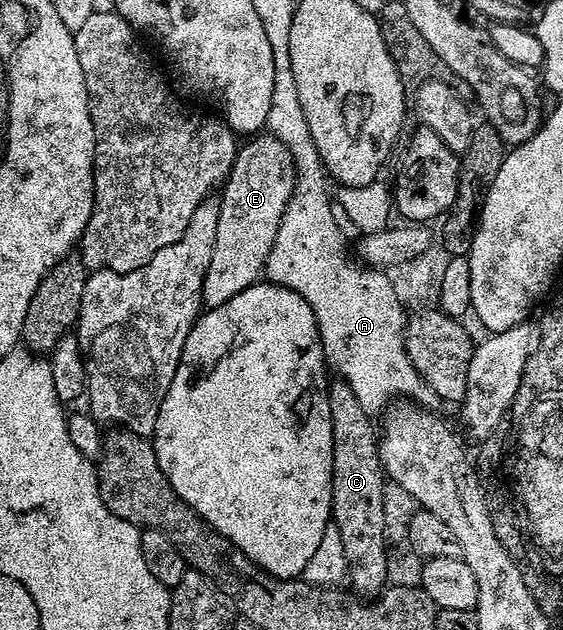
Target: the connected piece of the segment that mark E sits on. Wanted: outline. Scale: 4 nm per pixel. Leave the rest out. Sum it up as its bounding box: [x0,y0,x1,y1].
[202,133,295,308]

